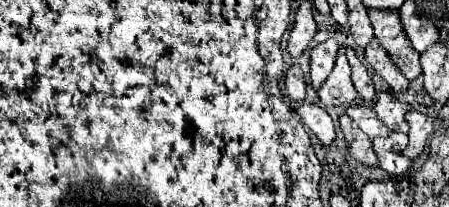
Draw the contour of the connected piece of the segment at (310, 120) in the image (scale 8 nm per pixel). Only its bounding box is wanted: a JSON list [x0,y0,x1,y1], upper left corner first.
[297,103,337,145]

